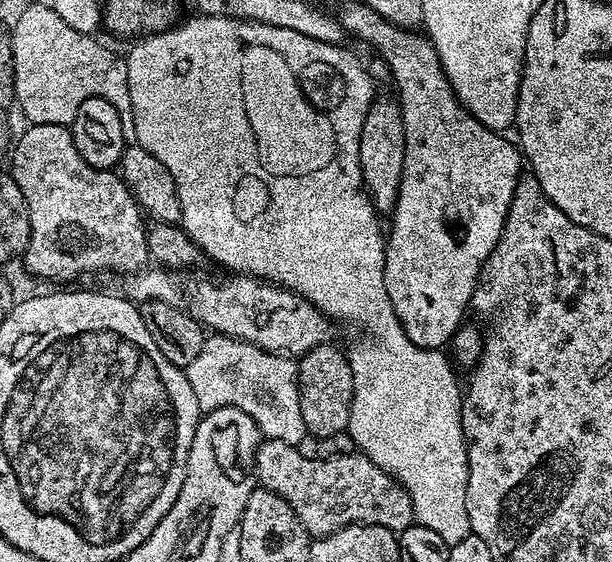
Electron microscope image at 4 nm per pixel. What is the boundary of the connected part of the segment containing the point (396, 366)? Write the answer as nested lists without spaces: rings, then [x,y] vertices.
[[[195,17],[189,23],[181,22],[179,25],[173,25],[166,31],[157,31],[149,34],[147,37],[141,38],[140,43],[133,49],[129,55],[126,55],[128,65],[128,84],[130,85],[130,105],[134,113],[134,133],[136,134],[136,143],[147,149],[154,157],[158,157],[158,161],[162,161],[162,165],[166,165],[166,169],[170,173],[170,177],[174,179],[176,192],[178,193],[178,201],[180,202],[180,221],[179,226],[183,227],[185,233],[190,237],[190,241],[194,241],[194,245],[198,245],[198,249],[205,256],[208,255],[216,263],[221,263],[222,266],[228,267],[229,272],[239,273],[242,275],[253,275],[256,279],[263,279],[269,283],[276,284],[277,287],[287,287],[296,295],[300,295],[306,301],[313,303],[319,311],[327,315],[333,321],[341,319],[344,323],[353,323],[360,330],[360,336],[352,343],[352,348],[347,348],[348,364],[352,370],[354,377],[354,397],[350,405],[350,421],[348,422],[347,433],[354,442],[356,442],[356,451],[359,454],[365,455],[370,461],[374,461],[374,465],[378,465],[378,469],[382,469],[388,475],[392,475],[406,489],[406,493],[412,502],[412,517],[419,526],[426,529],[434,529],[434,533],[438,533],[438,537],[442,537],[442,541],[446,541],[449,545],[462,541],[466,536],[472,534],[472,526],[470,525],[470,517],[466,513],[466,481],[468,480],[468,454],[466,453],[466,441],[462,433],[462,411],[460,404],[462,402],[462,383],[456,380],[457,368],[454,366],[453,360],[449,358],[443,350],[433,349],[430,347],[416,347],[410,341],[410,337],[402,329],[402,325],[398,321],[398,317],[394,313],[394,305],[390,305],[390,297],[386,293],[386,281],[384,280],[384,244],[386,242],[385,234],[381,231],[378,223],[378,212],[372,206],[372,200],[368,198],[368,192],[364,189],[364,182],[360,176],[360,162],[358,161],[358,141],[362,133],[362,121],[366,121],[366,113],[368,106],[374,102],[374,94],[372,88],[374,82],[371,76],[368,75],[365,64],[359,63],[354,56],[343,51],[343,46],[335,43],[323,43],[322,41],[314,41],[310,37],[302,37],[302,33],[294,33],[294,29],[278,29],[270,25],[262,25],[261,23],[245,23],[238,19],[213,19],[211,17]]]

